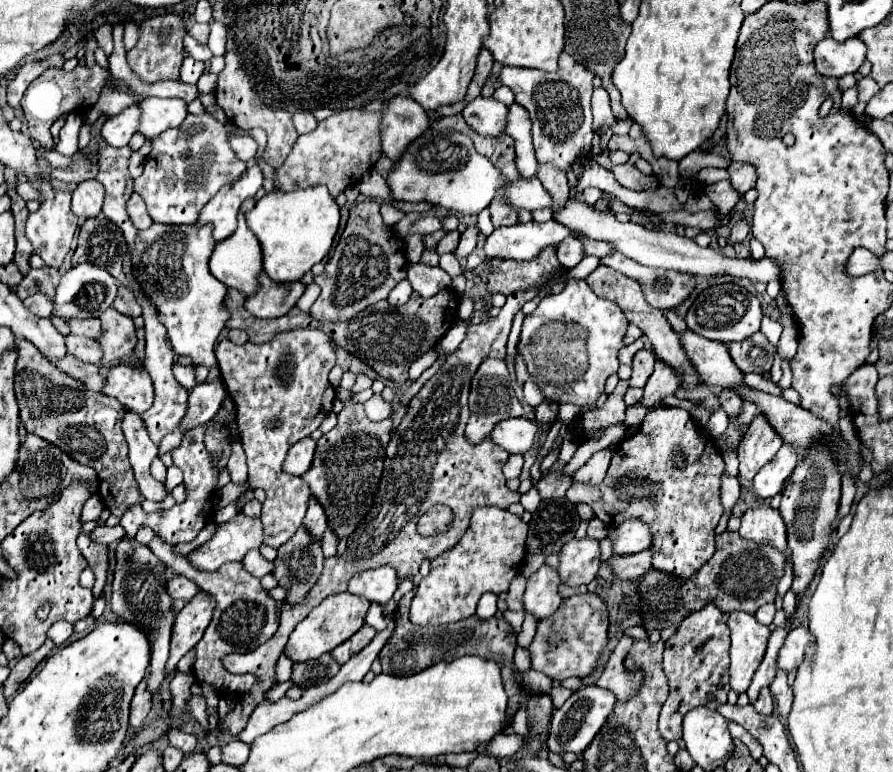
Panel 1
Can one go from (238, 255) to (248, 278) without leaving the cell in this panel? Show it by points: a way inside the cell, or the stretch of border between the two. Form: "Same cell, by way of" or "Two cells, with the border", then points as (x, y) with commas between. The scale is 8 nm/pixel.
Same cell, by way of (238, 268)

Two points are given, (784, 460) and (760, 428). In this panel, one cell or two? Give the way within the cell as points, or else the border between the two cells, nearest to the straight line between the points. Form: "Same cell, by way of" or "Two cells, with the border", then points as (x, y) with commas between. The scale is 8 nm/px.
Two cells, with the border (752, 481), (754, 476), (760, 471), (760, 468), (772, 461), (772, 458), (783, 446), (783, 443)

